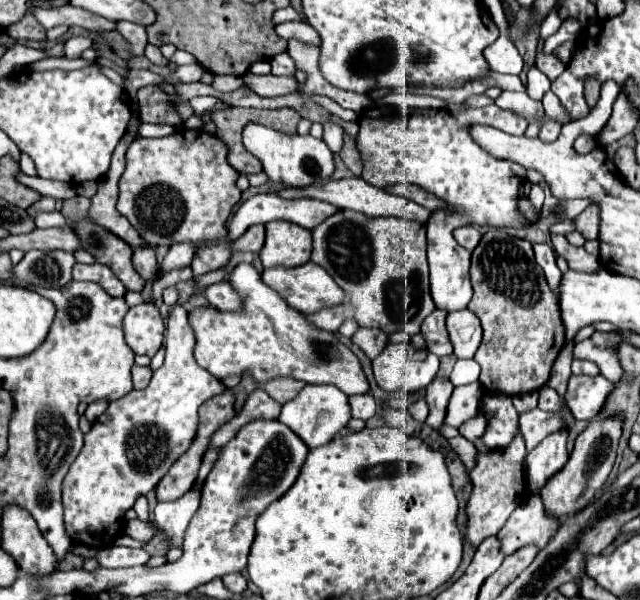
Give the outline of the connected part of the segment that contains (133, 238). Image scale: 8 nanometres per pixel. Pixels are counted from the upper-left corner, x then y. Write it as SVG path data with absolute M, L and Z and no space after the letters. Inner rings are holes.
M127 132L121 142L117 144L115 152L113 152L113 160L111 160L111 168L109 174L99 180L99 192L91 198L91 208L87 218L91 222L97 222L101 228L109 230L111 234L115 234L117 238L121 238L123 242L127 242L133 250L135 248L143 248L149 246L147 242L141 242L141 236L137 234L137 230L133 230L133 226L129 226L129 220L125 220L121 214L117 214L117 182L125 170L125 150L129 148L129 144L137 138L137 132Z

